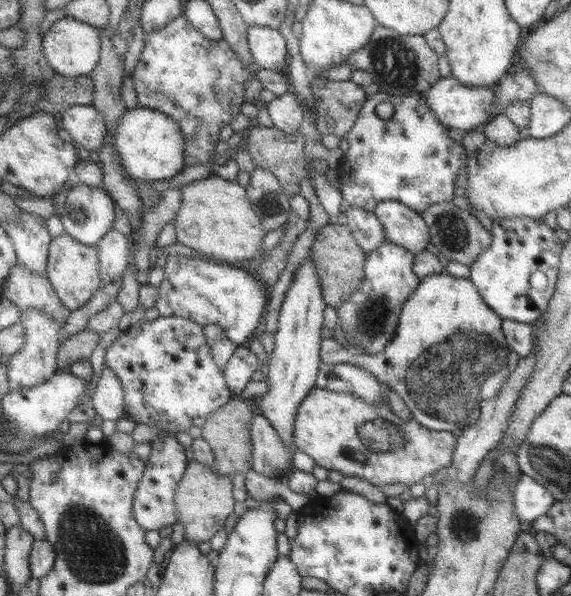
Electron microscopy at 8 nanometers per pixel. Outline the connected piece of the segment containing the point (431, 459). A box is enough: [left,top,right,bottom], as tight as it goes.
[295,386,456,488]

